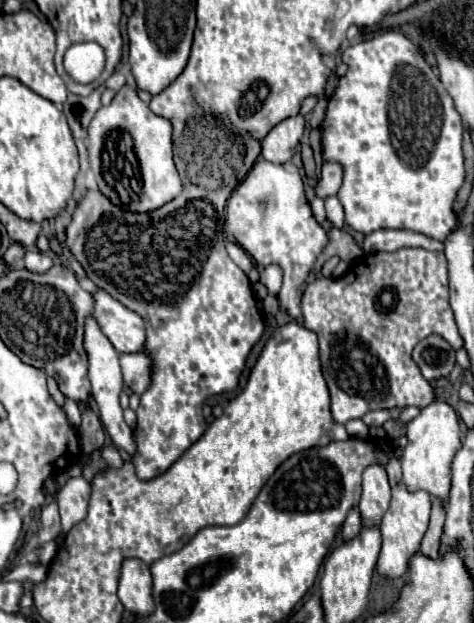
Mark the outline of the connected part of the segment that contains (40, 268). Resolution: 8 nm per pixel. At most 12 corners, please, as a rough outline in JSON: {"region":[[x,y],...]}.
{"region":[[36,249],[26,253],[24,263],[32,273],[44,273],[54,265],[50,255]]}

